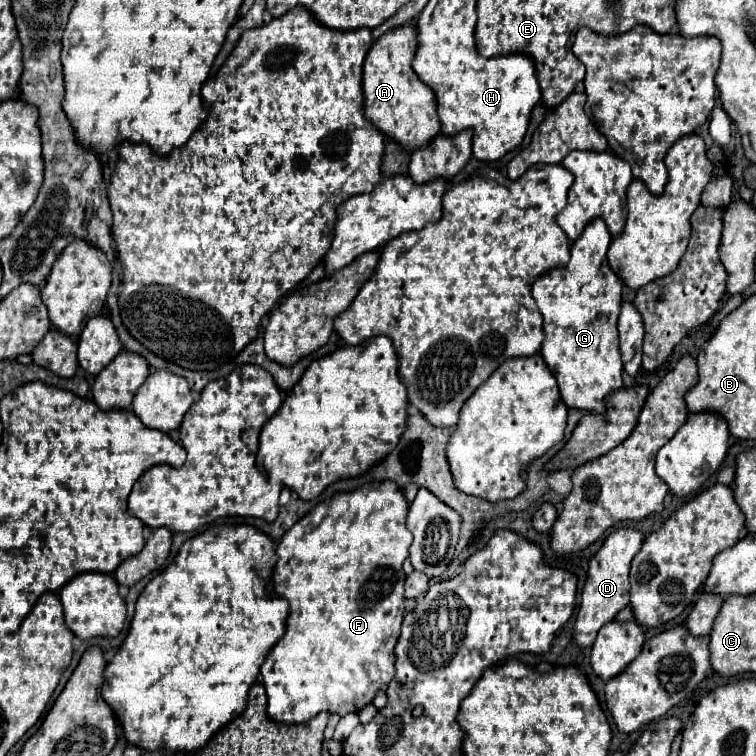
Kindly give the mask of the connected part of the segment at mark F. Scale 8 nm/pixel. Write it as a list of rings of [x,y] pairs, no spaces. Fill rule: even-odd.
[[[382,481],[382,483],[374,483],[374,485],[366,485],[362,489],[356,489],[352,493],[340,493],[324,503],[320,503],[318,507],[314,507],[306,517],[302,517],[276,545],[276,555],[278,561],[274,565],[272,571],[272,585],[274,591],[288,601],[290,611],[288,611],[288,619],[286,619],[286,633],[284,637],[276,643],[276,647],[270,651],[270,655],[266,657],[260,675],[262,675],[262,685],[266,689],[268,695],[268,717],[272,721],[280,721],[280,723],[288,723],[288,725],[298,725],[298,723],[306,723],[310,721],[314,715],[318,715],[320,711],[326,713],[336,713],[340,717],[348,715],[348,713],[356,713],[360,711],[364,705],[372,703],[372,699],[376,697],[378,691],[386,691],[388,683],[394,677],[394,645],[400,637],[400,627],[402,627],[402,619],[404,619],[404,571],[402,571],[402,561],[408,557],[408,547],[412,543],[412,533],[406,529],[406,513],[408,513],[408,503],[404,499],[404,493],[400,489],[396,489],[396,485],[392,485],[392,481]]]

